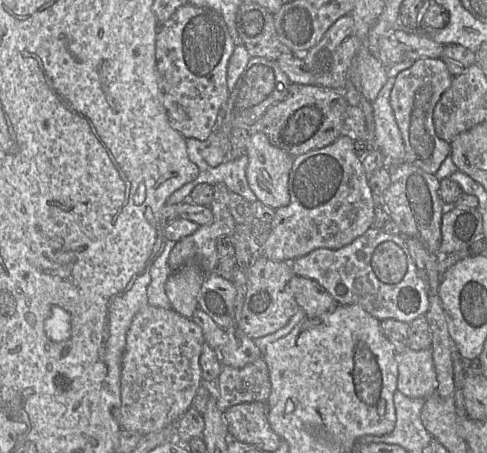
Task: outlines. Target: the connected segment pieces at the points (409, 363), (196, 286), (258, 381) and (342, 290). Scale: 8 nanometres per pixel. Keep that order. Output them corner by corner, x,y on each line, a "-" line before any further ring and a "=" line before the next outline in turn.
431,348
396,353
397,389
410,398
426,399
437,393
438,380
=
188,263
172,272
165,283
171,308
190,319
198,308
198,297
204,279
204,272
196,263
=
263,357
242,368
223,365
218,384
217,407
222,413
240,403
266,402
271,393
269,370
=
371,227
342,248
318,248
307,255
285,262
290,263
296,275
317,281
339,305
359,305
380,321
391,318
410,323
427,313
429,299
425,282
418,273
405,239
402,235
391,235
382,229

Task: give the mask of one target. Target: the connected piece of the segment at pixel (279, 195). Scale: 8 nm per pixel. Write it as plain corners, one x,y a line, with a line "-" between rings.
249,130
246,156
248,157
247,182
257,200
274,210
289,205
288,182
295,157
273,146
264,133
252,130

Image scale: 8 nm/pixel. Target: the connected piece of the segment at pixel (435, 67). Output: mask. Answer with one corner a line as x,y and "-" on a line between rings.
419,59
412,67
399,73
390,94
390,104
400,129
405,161
428,174
436,174
445,158
451,155
450,143
440,139
435,132
433,112
442,94
450,87
453,76
439,59

